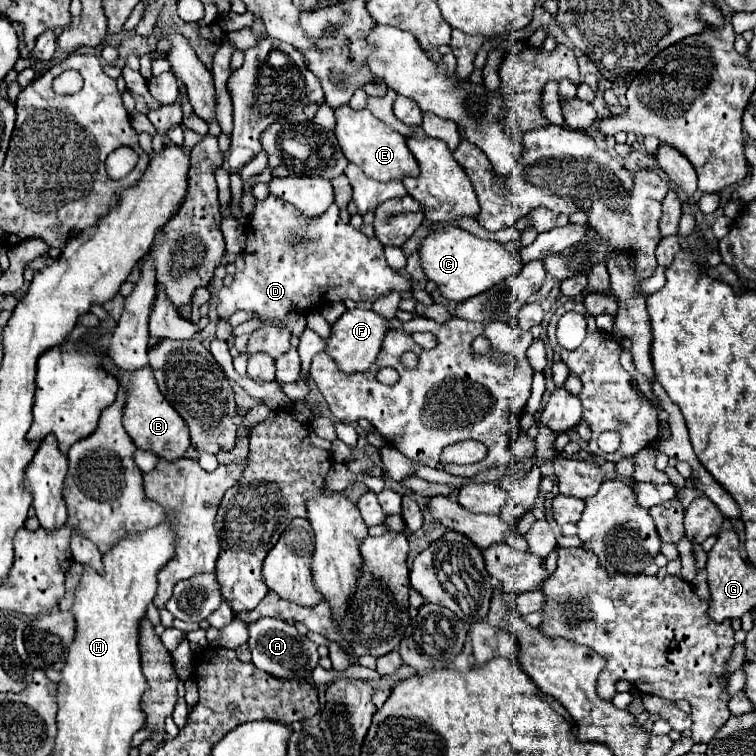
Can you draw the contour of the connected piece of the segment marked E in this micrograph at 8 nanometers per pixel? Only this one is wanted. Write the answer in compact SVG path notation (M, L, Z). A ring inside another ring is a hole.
M344 104L344 106L338 106L334 114L336 114L334 134L340 142L344 156L352 164L360 166L366 176L380 180L380 182L386 182L390 178L418 176L418 162L412 158L412 152L406 146L406 138L394 132L382 120L378 120L368 108L352 110L348 104Z

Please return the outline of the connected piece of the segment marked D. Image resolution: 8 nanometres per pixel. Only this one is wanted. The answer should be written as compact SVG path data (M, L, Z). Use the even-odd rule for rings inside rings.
M268 194L264 200L254 202L244 232L244 270L236 272L234 282L222 286L216 298L220 318L230 318L234 312L246 310L264 322L262 328L250 334L248 352L270 352L272 358L286 352L292 332L284 324L284 318L292 312L304 314L346 298L362 302L392 290L408 292L412 288L406 276L388 266L384 246L376 238L368 238L340 220L336 204L328 212L308 218L292 204Z

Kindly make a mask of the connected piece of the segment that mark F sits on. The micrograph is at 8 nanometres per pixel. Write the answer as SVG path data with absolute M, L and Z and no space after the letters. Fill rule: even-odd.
M354 308L354 310L346 310L336 324L332 326L332 334L326 340L326 352L332 356L332 360L344 368L344 372L360 372L360 370L368 370L374 360L378 358L380 350L382 350L382 342L386 338L388 332L388 320L384 316L380 316L374 310L364 310L364 308Z

